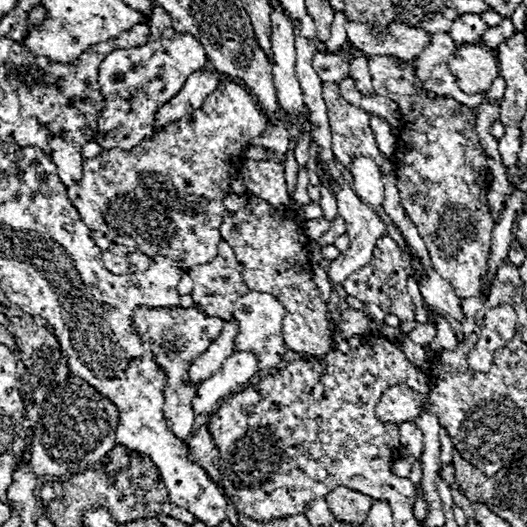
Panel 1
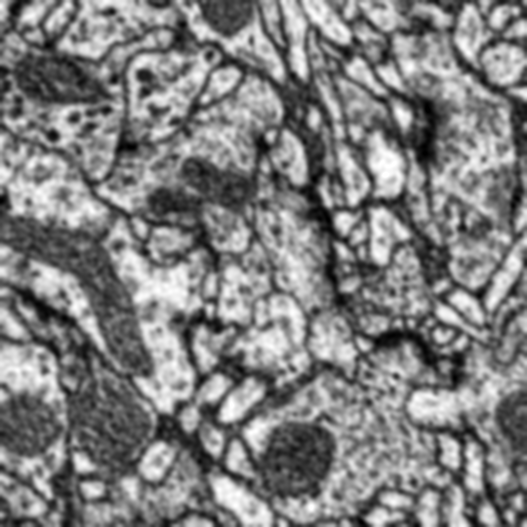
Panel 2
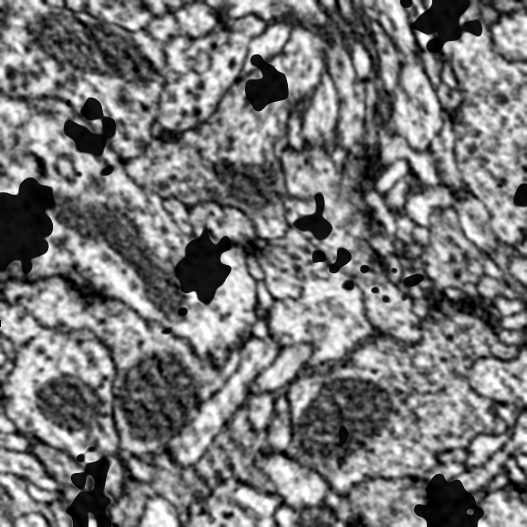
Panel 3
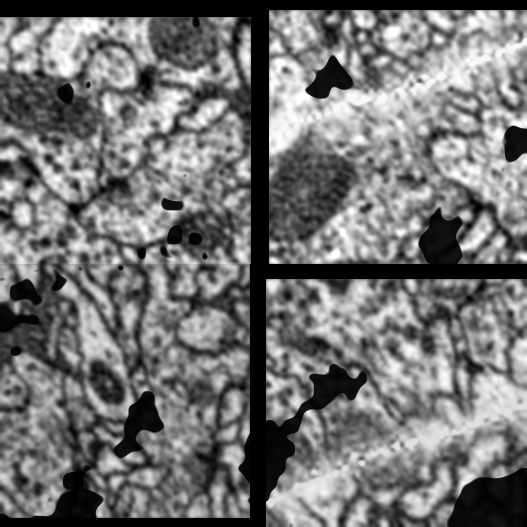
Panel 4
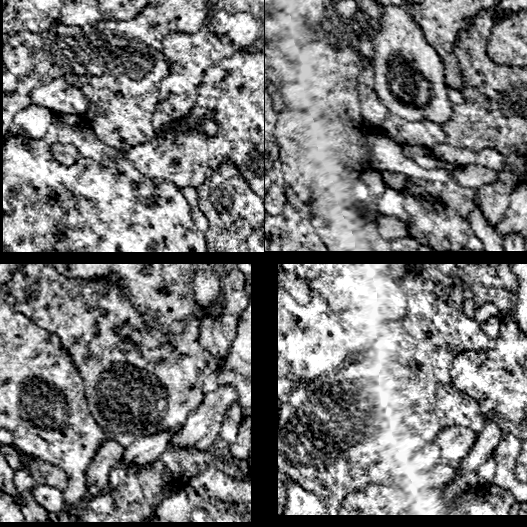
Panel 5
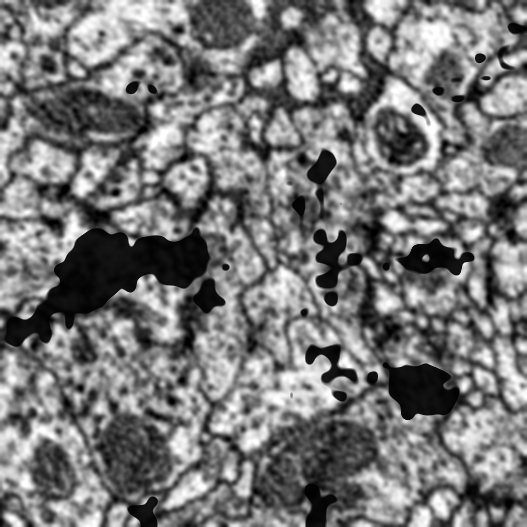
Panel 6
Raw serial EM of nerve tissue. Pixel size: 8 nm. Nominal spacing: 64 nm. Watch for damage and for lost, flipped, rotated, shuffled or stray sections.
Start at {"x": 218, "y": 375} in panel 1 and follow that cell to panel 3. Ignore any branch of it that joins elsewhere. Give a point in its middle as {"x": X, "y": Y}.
{"x": 286, "y": 367}

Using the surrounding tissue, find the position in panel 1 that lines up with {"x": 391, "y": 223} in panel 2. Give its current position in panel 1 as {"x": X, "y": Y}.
{"x": 369, "y": 217}

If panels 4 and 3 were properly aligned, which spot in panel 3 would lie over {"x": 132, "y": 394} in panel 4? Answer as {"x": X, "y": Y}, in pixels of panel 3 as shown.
{"x": 441, "y": 108}

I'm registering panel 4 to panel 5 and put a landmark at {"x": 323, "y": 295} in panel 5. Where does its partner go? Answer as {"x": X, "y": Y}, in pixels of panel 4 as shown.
{"x": 275, "y": 98}

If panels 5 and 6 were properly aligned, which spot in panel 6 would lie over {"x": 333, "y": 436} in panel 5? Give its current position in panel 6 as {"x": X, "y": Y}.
{"x": 317, "y": 476}

